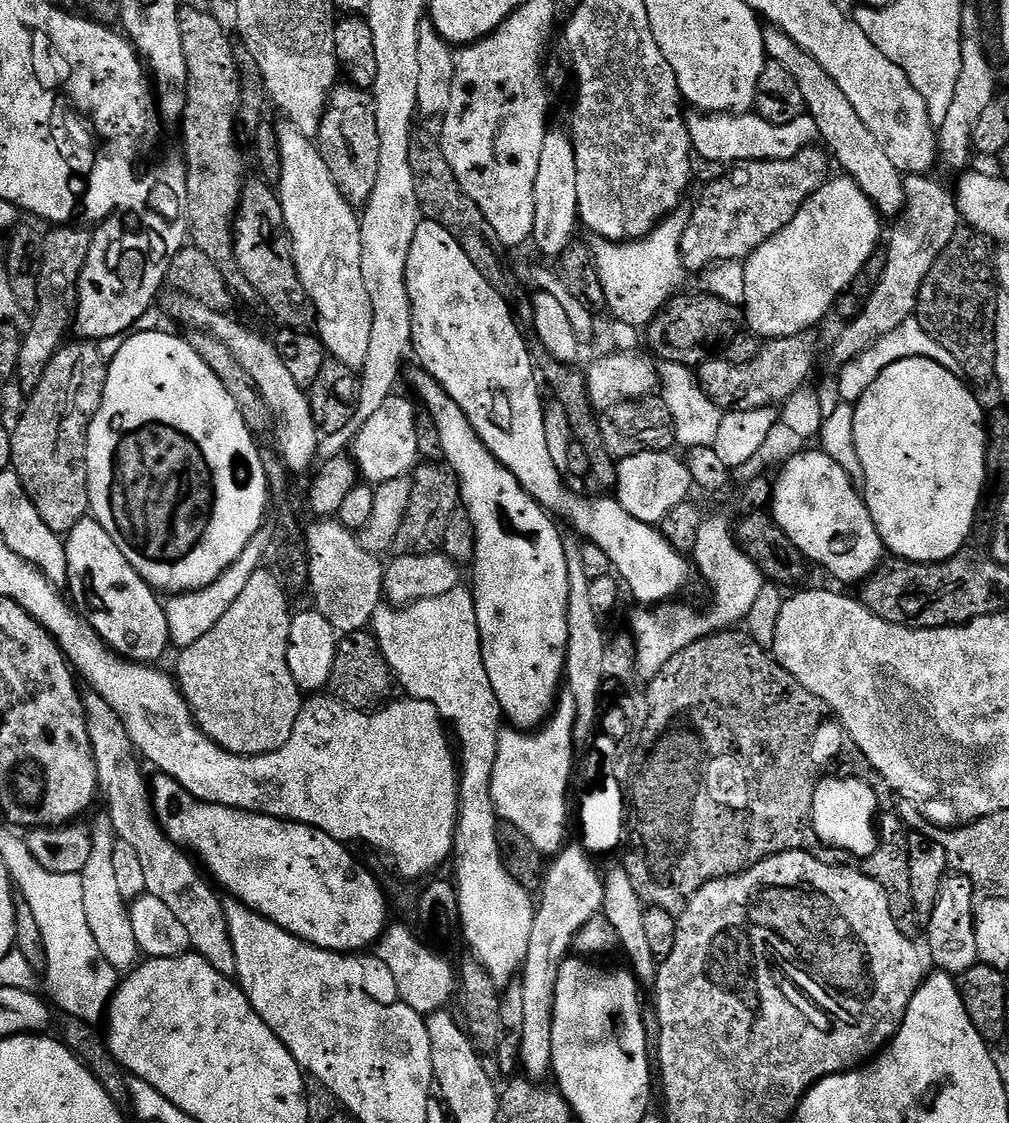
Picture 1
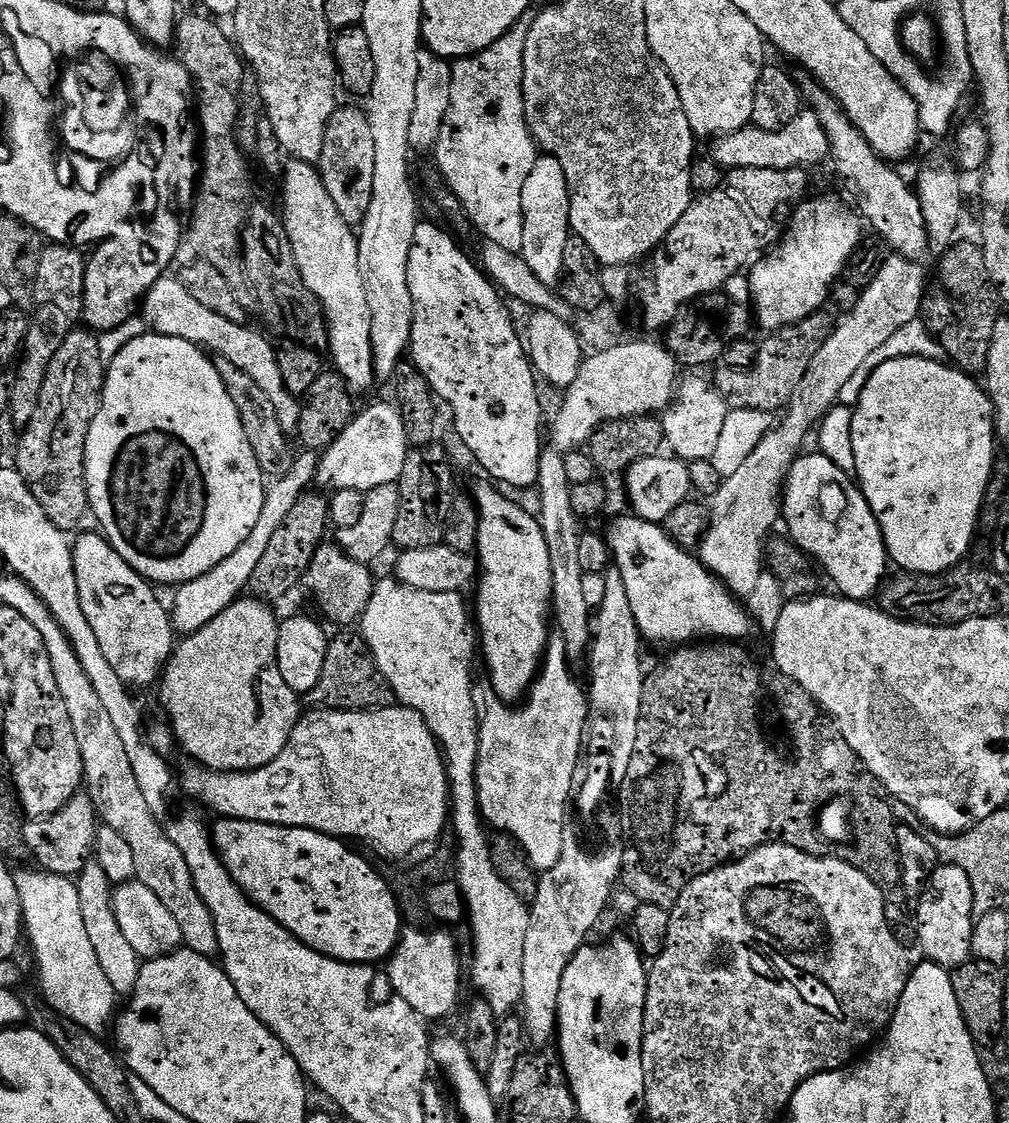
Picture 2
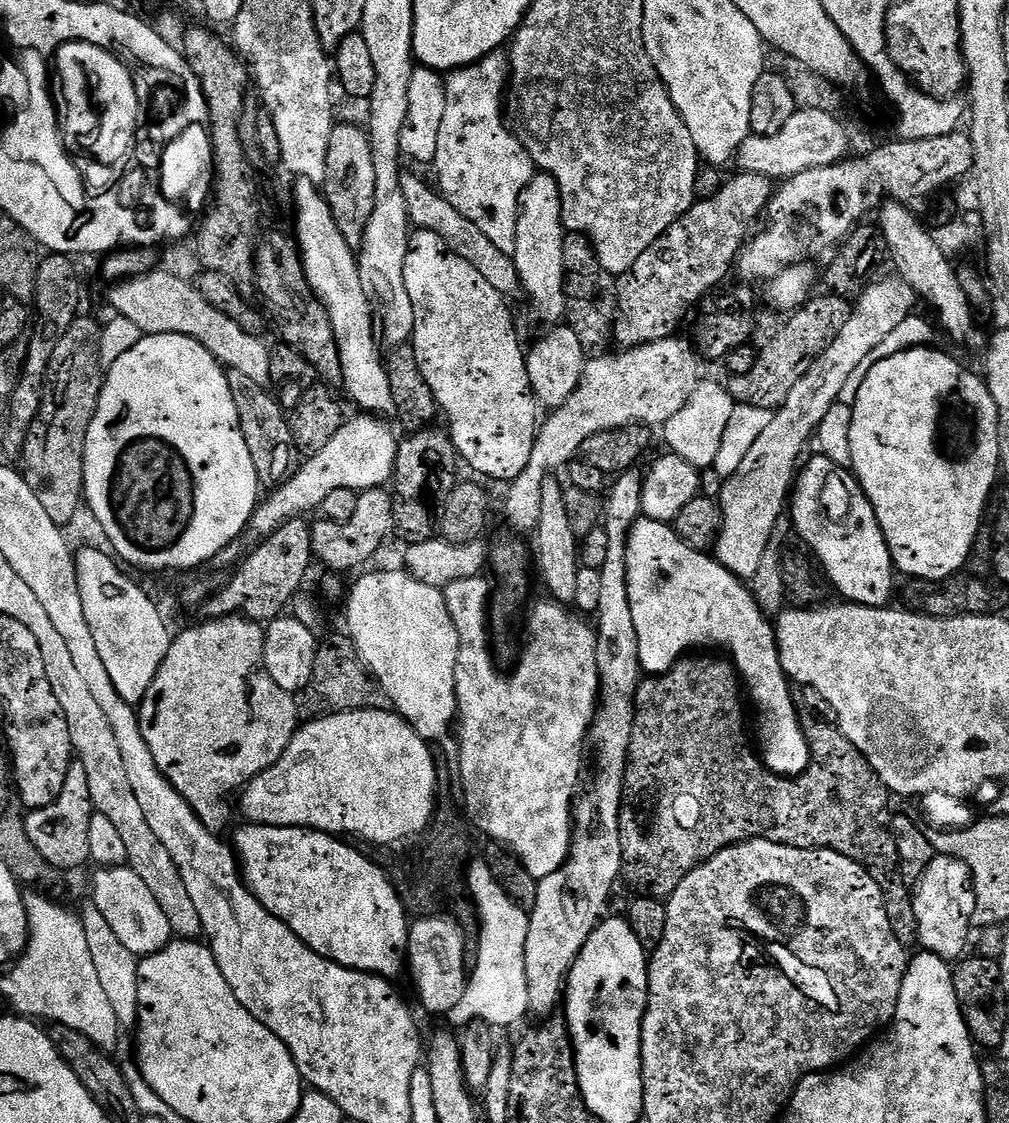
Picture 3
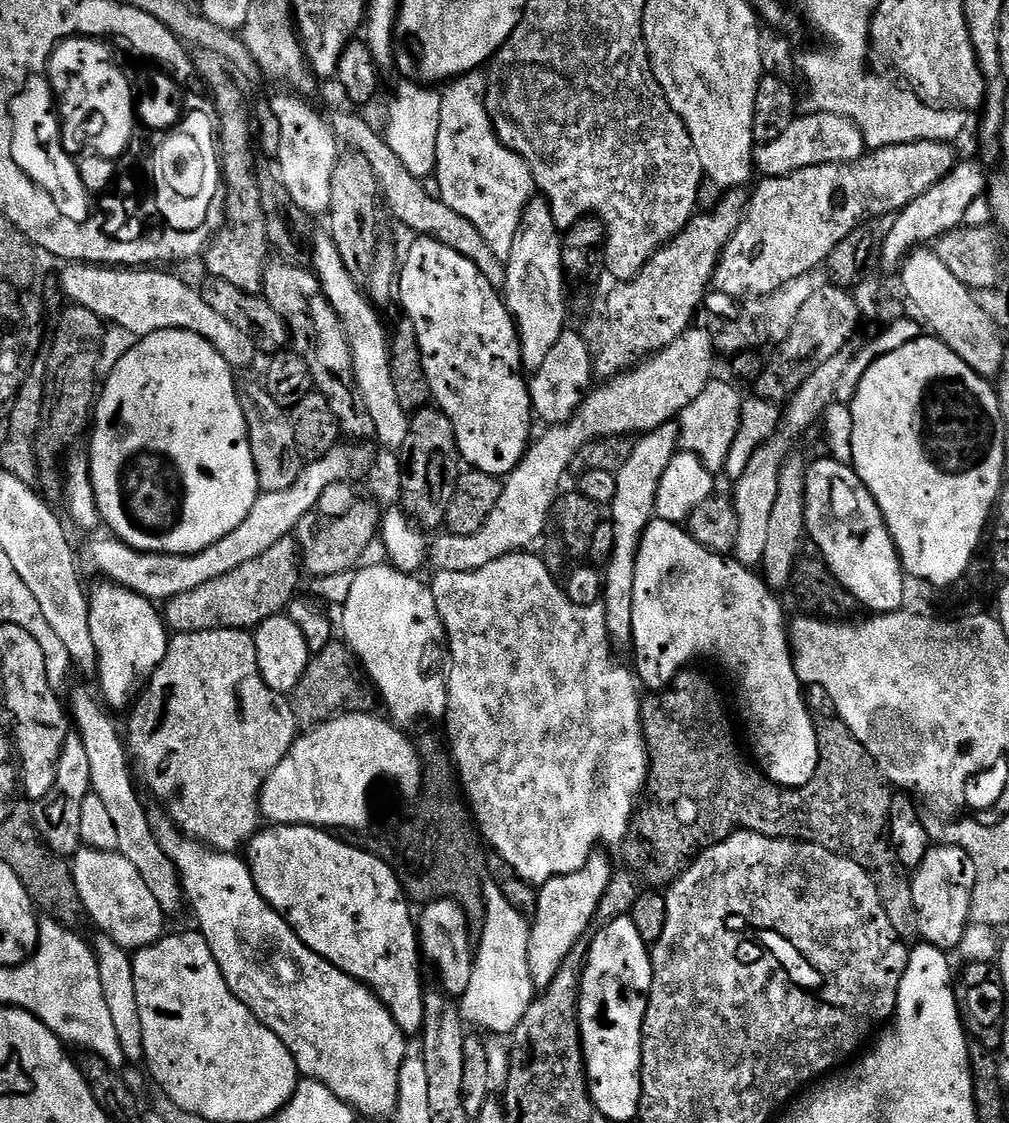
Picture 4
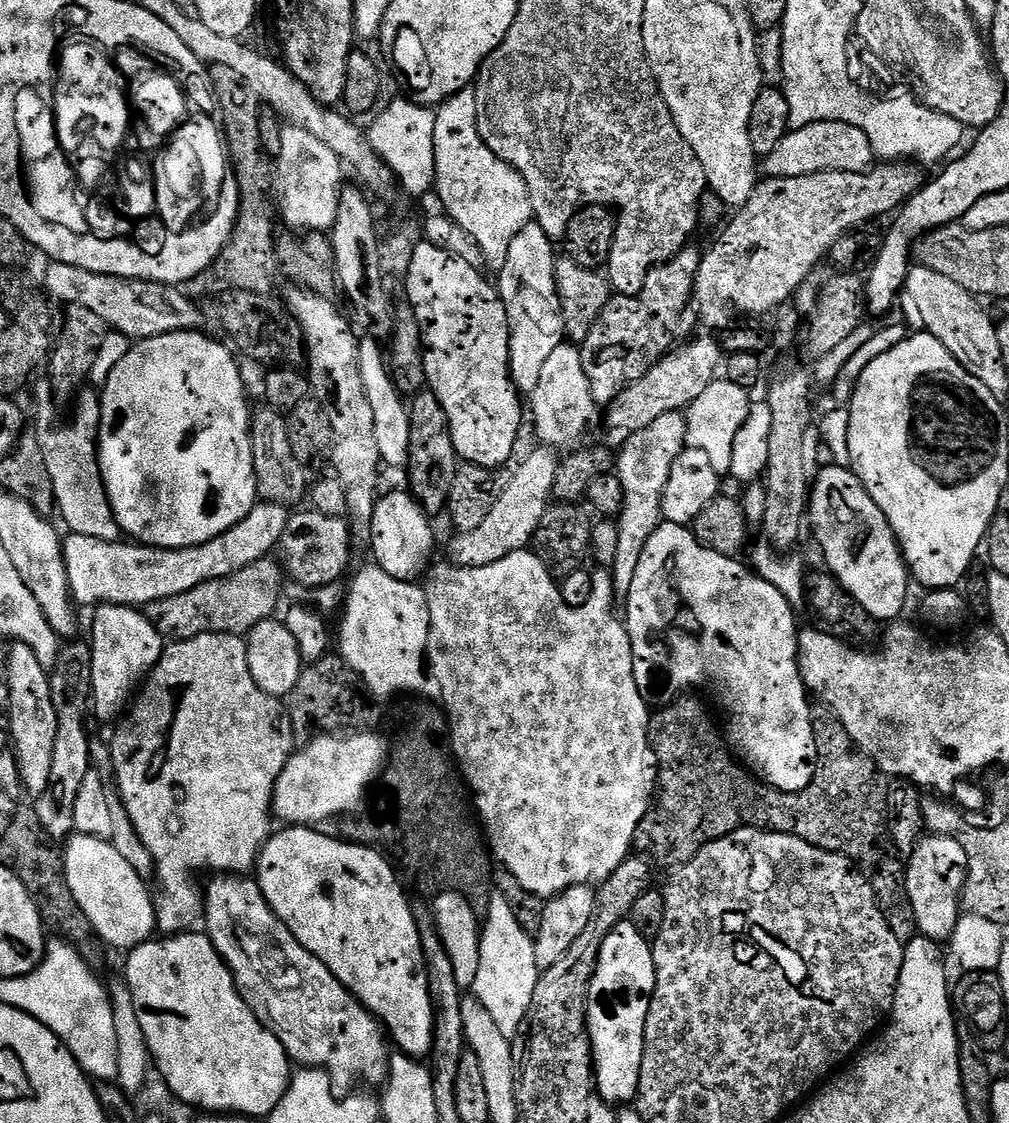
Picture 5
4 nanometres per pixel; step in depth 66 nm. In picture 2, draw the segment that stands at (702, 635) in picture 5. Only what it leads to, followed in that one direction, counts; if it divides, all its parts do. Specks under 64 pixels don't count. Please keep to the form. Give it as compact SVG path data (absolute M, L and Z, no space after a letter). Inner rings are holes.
M635 514L627 515L618 517L609 526L606 539L612 550L614 566L622 574L622 582L626 582L630 610L634 610L641 637L645 641L653 640L656 644L672 644L671 646L684 646L697 638L719 638L724 642L747 641L747 636L754 632L752 617L748 615L747 607L733 596L723 582L716 579L691 551L681 548L659 523L643 520Z

